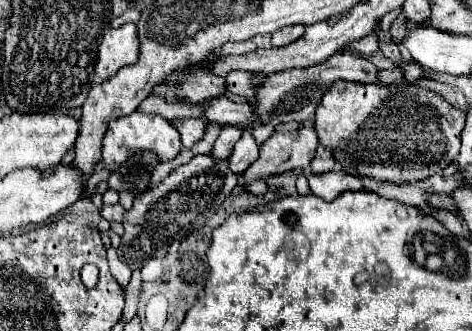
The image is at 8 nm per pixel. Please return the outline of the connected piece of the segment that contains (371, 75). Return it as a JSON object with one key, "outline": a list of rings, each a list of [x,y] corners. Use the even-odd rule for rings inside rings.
{"outline":[[[338,51],[324,63],[306,67],[306,69],[288,69],[282,73],[272,73],[264,81],[264,85],[258,89],[258,95],[256,95],[258,97],[258,101],[256,101],[258,121],[254,123],[250,133],[254,135],[256,143],[262,145],[274,133],[274,127],[278,123],[286,123],[286,121],[304,123],[304,121],[312,119],[314,109],[318,107],[324,91],[334,81],[344,79],[344,81],[360,81],[360,83],[378,83],[378,73],[380,73],[380,69],[374,63],[370,63],[362,55],[354,55],[350,51],[342,51],[342,53]]]}

